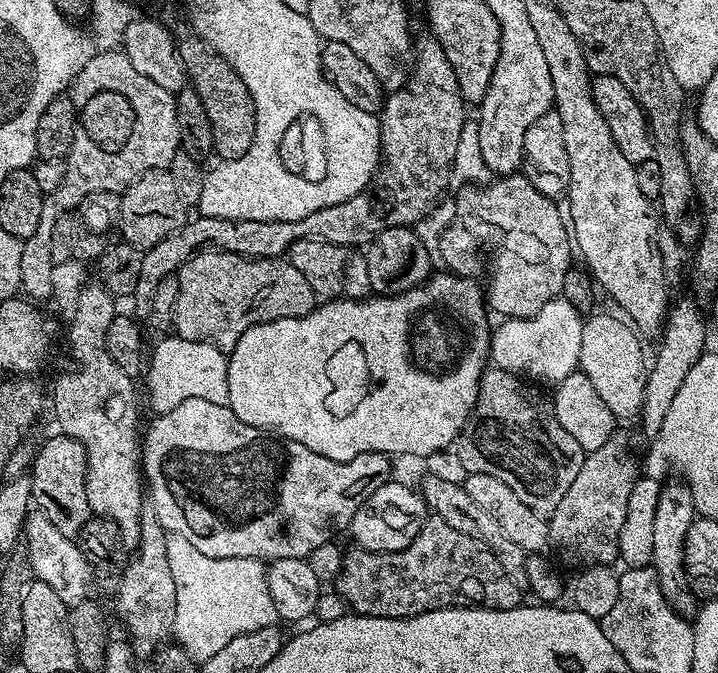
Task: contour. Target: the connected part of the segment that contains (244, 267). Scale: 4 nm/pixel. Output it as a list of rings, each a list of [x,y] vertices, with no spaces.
[[[201,250],[175,275],[178,278],[178,302],[172,315],[175,335],[191,343],[209,344],[225,354],[232,353],[246,330],[278,318],[305,316],[318,303],[310,282],[284,258],[254,260],[223,250]]]

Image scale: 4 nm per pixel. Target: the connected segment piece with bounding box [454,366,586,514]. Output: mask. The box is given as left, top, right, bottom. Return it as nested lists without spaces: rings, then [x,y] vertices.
[[[495,366],[489,367],[480,379],[480,393],[474,410],[464,424],[464,429],[456,437],[454,453],[460,459],[465,473],[494,474],[494,478],[506,482],[506,486],[510,486],[510,490],[514,490],[514,494],[518,494],[518,498],[526,502],[526,506],[541,514],[550,514],[556,509],[558,502],[562,502],[562,494],[570,490],[570,482],[574,482],[578,470],[582,470],[586,453],[570,434],[566,434],[566,430],[562,430],[551,403],[547,399],[544,401],[531,386],[533,387],[531,383],[511,372],[504,372]]]

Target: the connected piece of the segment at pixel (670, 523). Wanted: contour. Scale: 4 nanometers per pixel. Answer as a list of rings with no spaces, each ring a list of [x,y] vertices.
[[[687,483],[663,485],[663,492],[657,500],[656,513],[653,518],[653,554],[651,567],[658,582],[662,586],[662,594],[670,602],[670,606],[678,615],[691,617],[697,611],[698,600],[693,596],[688,583],[688,573],[684,563],[684,539],[692,521],[697,519],[696,503],[692,497],[692,489]]]

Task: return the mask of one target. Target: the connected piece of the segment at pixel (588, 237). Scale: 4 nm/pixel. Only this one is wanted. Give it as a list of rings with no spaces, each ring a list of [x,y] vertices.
[[[529,2],[526,6],[526,14],[529,15],[530,25],[538,38],[538,46],[545,51],[550,78],[553,80],[554,111],[562,118],[562,138],[566,142],[568,159],[566,216],[570,221],[570,232],[574,237],[575,247],[579,255],[580,252],[584,255],[583,263],[587,271],[591,272],[593,281],[602,289],[603,295],[605,292],[621,308],[619,311],[627,317],[637,333],[644,338],[659,337],[666,323],[666,311],[670,306],[670,299],[668,300],[670,285],[664,279],[664,259],[660,253],[662,224],[658,219],[657,209],[655,212],[652,209],[655,208],[653,201],[648,200],[646,194],[642,194],[638,186],[636,165],[626,162],[626,154],[618,150],[618,142],[614,142],[614,134],[610,134],[610,126],[606,126],[606,118],[602,118],[602,110],[598,110],[594,102],[593,73],[589,69],[578,38],[574,38],[570,26],[566,26],[564,12],[560,10],[556,12],[552,4]]]

